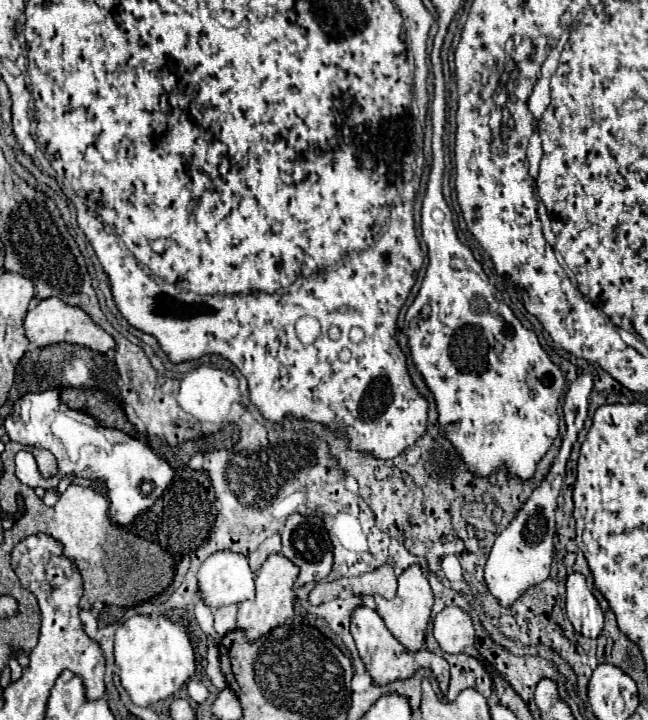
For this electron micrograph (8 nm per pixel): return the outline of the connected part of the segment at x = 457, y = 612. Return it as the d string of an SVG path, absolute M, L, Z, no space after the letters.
M446 606L434 620L434 638L440 648L450 654L472 654L474 646L474 622L458 606Z

